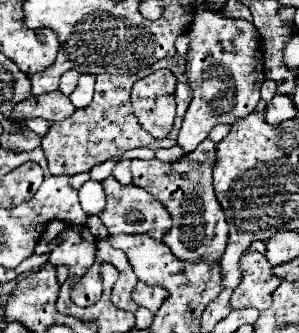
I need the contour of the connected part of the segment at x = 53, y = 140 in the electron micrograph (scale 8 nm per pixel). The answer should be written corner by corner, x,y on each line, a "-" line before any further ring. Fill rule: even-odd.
181,57
181,93
183,95
175,95
181,109
179,109
179,117
175,117
175,125
173,131
165,137
165,139
155,139
153,135
149,135
137,121
137,117
133,115
131,109
131,87
133,83
149,73
153,73
155,69
159,69
159,65
153,65
149,69
143,69
137,75
97,75
97,83
95,83
95,97
91,101
91,105
87,105
85,109
77,109
73,113
73,117
61,121
61,123
51,123
49,133
43,137
41,147
45,151
47,163
49,163
49,171
53,175
77,175
77,173
89,173
95,165
101,165
109,159
117,159
121,153
135,149
135,147
149,147
149,149
161,149
161,147
173,147
177,143
177,133
181,129
183,123
183,115
187,111
187,105
191,103
191,87
189,81
185,77
185,57

